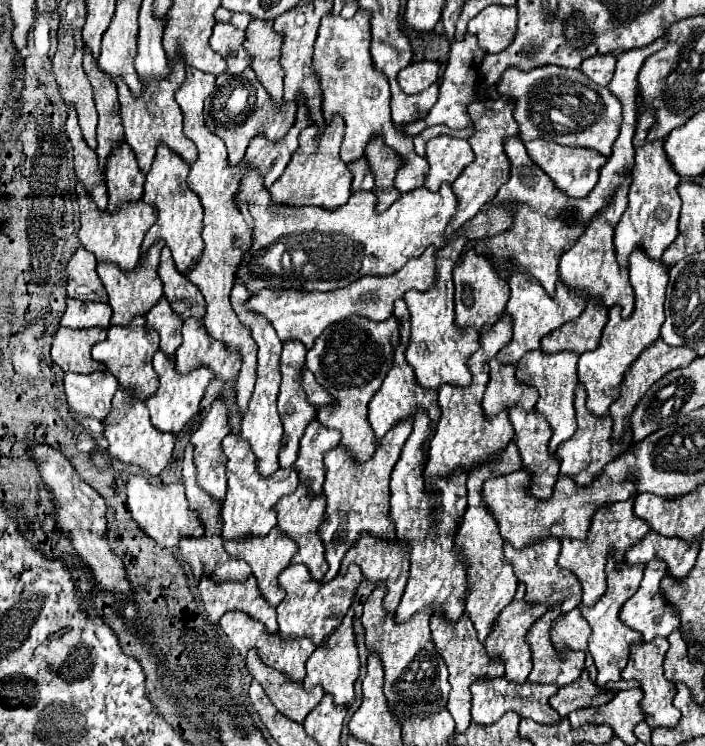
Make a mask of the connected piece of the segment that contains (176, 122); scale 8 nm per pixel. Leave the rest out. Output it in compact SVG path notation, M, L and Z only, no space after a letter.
M178 61L172 69L172 73L168 75L168 79L160 79L160 81L150 81L144 91L142 97L132 97L130 89L124 85L124 81L118 81L118 101L120 101L120 119L122 119L122 127L124 127L124 135L126 135L126 143L130 145L130 149L136 155L138 167L142 167L142 173L146 175L150 171L150 165L154 161L154 153L158 149L158 145L166 145L170 147L174 153L180 153L180 157L192 165L194 157L198 157L198 149L194 149L194 143L184 135L182 131L182 111L180 105L176 103L174 95L176 89L182 85L184 77L186 77L186 69L182 69L182 61Z

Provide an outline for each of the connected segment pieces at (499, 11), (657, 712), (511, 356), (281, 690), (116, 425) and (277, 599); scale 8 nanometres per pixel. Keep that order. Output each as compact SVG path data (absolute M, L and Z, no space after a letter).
M490 5L482 9L470 23L468 33L478 37L478 45L486 53L500 53L512 43L516 31L516 7Z
M656 637L650 643L634 645L634 649L630 653L630 661L628 661L626 669L622 671L624 681L630 681L630 679L640 681L640 689L644 693L644 697L640 701L640 709L642 709L644 721L652 729L656 729L656 727L668 727L670 729L680 721L680 711L672 705L676 689L674 689L674 685L670 681L664 679L664 671L662 671L662 661L664 661L666 651L668 651L668 639L664 639L664 637Z
M516 273L510 277L508 281L510 285L510 301L504 309L504 313L512 319L512 341L496 355L498 361L502 361L502 365L518 365L518 361L524 357L524 353L528 351L536 351L540 347L540 339L544 335L548 335L550 331L554 331L556 327L574 321L582 311L584 311L584 303L578 297L572 297L568 293L568 289L562 285L562 281L558 281L558 289L556 289L556 297L548 297L548 293L542 289L542 285L536 279L530 279L528 273Z
M254 649L248 651L246 665L248 665L248 673L250 673L252 681L258 681L264 687L266 695L270 697L272 705L282 715L290 717L292 721L302 723L306 719L306 713L310 713L310 709L314 709L318 705L318 701L322 701L322 697L324 697L320 687L318 689L314 687L312 691L304 691L302 683L290 681L276 669L266 667L258 659Z
M118 389L114 393L112 409L108 417L102 421L102 425L104 425L104 437L108 439L106 451L110 457L126 465L138 465L146 469L150 475L160 475L160 471L168 465L172 457L172 449L174 449L174 435L154 429L144 401L132 401L128 391Z
M280 529L270 531L264 539L248 539L248 541L226 541L224 549L230 557L234 559L244 559L250 567L252 567L252 575L258 581L258 589L262 593L262 597L272 605L278 607L284 599L284 591L278 587L278 575L282 573L282 569L286 569L290 565L290 557L296 553L296 543L292 539L288 539L284 533L280 533Z

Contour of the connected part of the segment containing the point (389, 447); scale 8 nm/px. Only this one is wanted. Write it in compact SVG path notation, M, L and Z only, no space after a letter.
M410 419L396 425L394 429L390 429L390 433L386 433L386 437L382 439L378 451L366 463L354 463L346 455L346 449L342 449L342 447L336 447L324 455L326 517L324 517L322 525L318 527L318 537L322 539L324 549L326 549L328 571L320 583L326 583L338 575L340 561L344 559L350 545L354 545L354 541L358 541L358 537L362 537L366 533L372 537L382 537L386 541L392 541L392 537L396 537L392 533L392 525L388 519L388 511L390 511L388 485L390 485L390 473L392 473L394 465L398 463L398 457L400 457L402 447L404 447L410 433L412 433Z

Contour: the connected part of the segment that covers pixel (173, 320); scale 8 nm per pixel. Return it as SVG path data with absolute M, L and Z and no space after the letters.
M162 297L150 311L146 319L146 331L156 331L160 335L160 351L166 355L174 355L182 345L182 319L172 313L168 301Z

